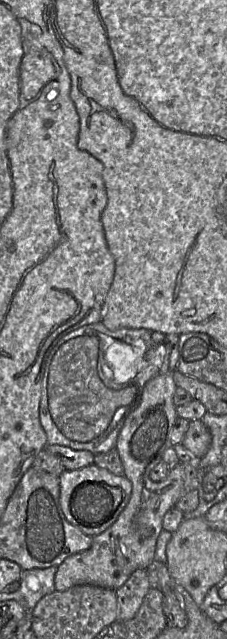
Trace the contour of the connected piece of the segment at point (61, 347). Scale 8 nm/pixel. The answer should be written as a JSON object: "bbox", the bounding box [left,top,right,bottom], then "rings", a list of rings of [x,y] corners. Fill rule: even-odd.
{"bbox":[35,321,165,454],"rings":[[[101,321],[71,334],[49,333],[35,363],[43,361],[43,378],[38,381],[41,392],[38,406],[47,443],[93,454],[114,449],[127,418],[127,405],[132,404],[136,393],[160,373],[165,356],[164,339],[165,334],[144,328],[109,330]],[[99,370],[106,380],[115,383],[115,387],[105,385],[98,377]]]}

